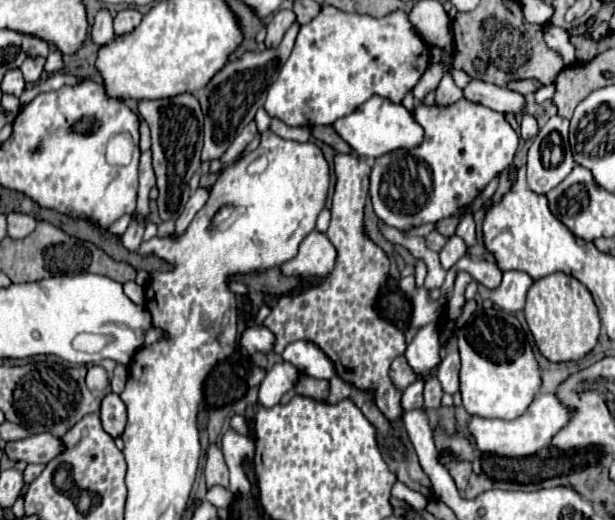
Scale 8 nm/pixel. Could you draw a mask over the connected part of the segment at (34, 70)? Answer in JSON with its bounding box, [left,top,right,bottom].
[20,57,46,83]

